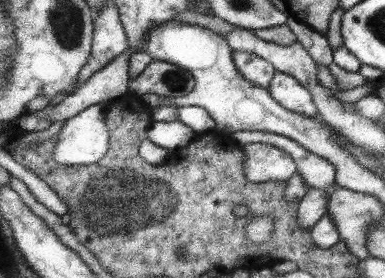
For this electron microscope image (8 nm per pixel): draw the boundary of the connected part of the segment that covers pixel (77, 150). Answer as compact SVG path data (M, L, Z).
M96 104L86 107L74 117L64 120L59 132L55 135L57 143L53 145L53 160L58 165L78 166L96 165L97 161L108 151L109 135L104 121L107 104Z

